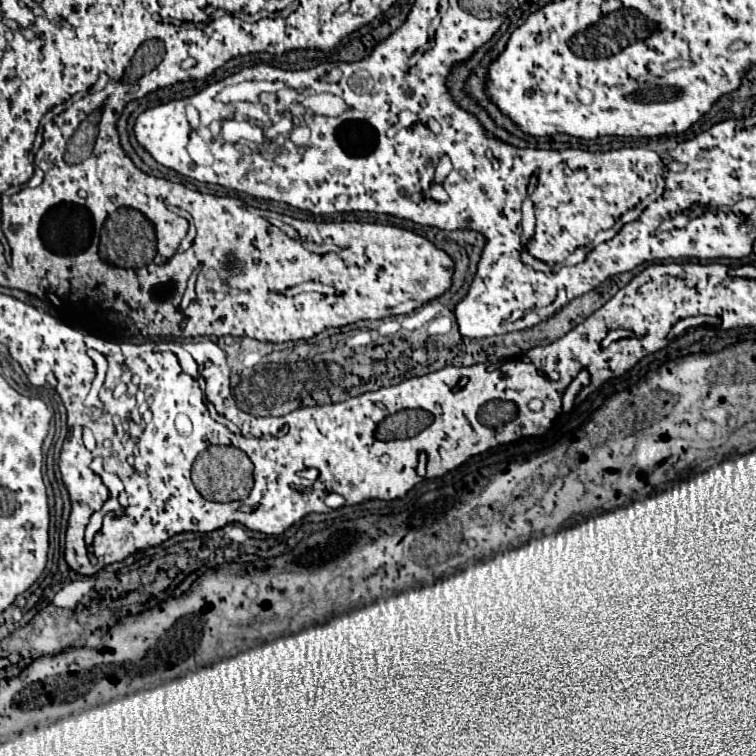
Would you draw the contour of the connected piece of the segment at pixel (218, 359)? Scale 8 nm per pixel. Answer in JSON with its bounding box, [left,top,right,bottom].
[185,337,230,380]

